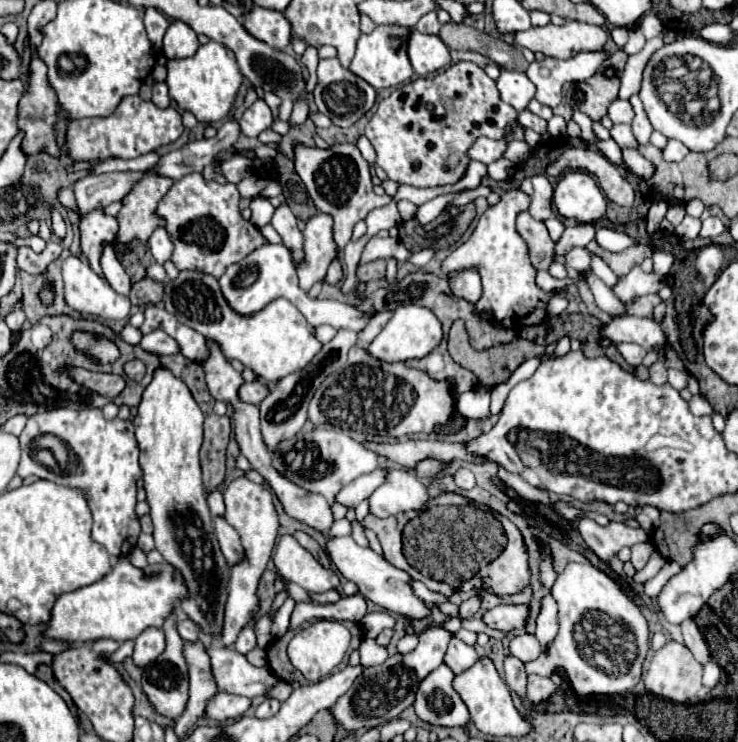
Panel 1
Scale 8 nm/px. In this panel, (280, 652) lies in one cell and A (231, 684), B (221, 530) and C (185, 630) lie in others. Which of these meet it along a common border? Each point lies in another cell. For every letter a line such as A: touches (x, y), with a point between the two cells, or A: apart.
A: touches (274, 671)
B: apart
C: apart

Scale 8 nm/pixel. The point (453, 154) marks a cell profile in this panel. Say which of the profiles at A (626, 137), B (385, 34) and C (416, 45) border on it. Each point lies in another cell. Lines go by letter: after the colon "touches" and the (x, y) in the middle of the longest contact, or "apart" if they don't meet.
A: apart
B: touches (403, 83)
C: touches (425, 75)

